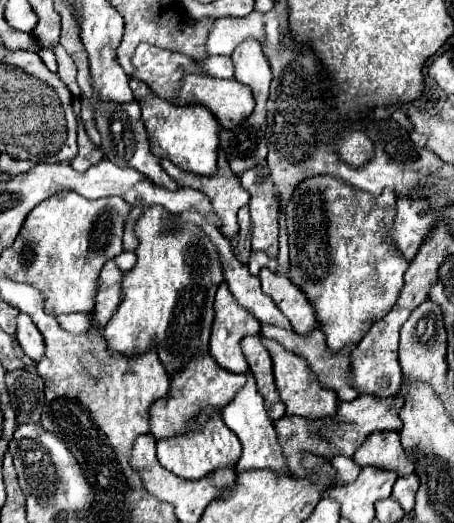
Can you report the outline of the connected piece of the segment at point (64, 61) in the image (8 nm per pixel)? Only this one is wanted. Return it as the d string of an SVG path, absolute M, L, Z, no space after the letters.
M58 45L54 49L54 55L58 59L58 75L60 75L60 79L66 83L66 87L70 89L70 93L74 97L80 97L80 87L76 83L76 65L74 65L74 61L70 59L70 55L64 51L62 45Z

